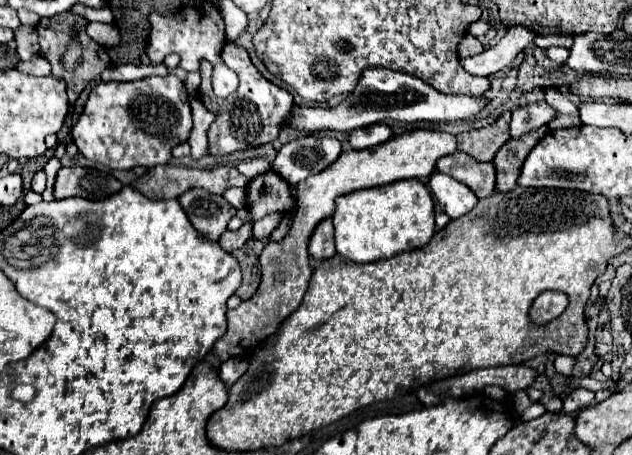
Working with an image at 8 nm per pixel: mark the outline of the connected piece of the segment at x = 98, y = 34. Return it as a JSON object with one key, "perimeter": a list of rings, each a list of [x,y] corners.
{"perimeter":[[[87,23],[87,35],[103,47],[115,47],[119,43],[119,29],[107,23]]]}

